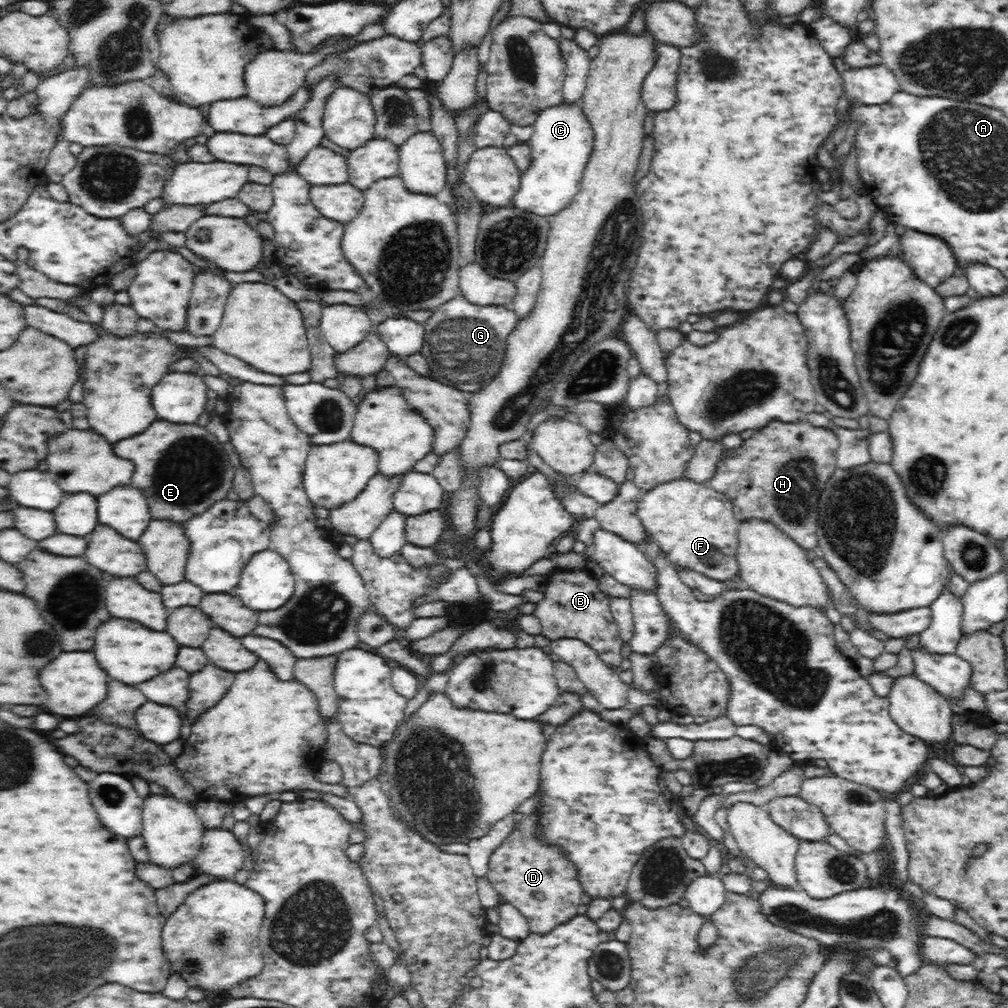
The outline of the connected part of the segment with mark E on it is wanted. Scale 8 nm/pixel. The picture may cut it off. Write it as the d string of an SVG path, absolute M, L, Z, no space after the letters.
M156 420L142 434L130 440L122 439L114 443L113 450L120 458L128 458L134 462L136 470L132 476L132 486L142 490L142 494L148 498L152 518L158 520L176 520L182 524L192 516L206 512L214 502L226 499L226 494L233 488L235 468L230 465L224 448L220 446L214 434L210 434L197 423L172 424L165 420Z

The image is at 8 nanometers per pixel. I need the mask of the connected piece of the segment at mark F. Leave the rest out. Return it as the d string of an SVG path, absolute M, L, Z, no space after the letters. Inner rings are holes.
M683 477L643 492L636 513L648 536L658 542L661 552L677 567L720 581L739 576L739 521L726 495L708 484Z

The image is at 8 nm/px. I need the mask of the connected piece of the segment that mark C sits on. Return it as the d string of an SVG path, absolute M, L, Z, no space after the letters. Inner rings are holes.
M580 102L560 103L556 106L549 106L538 113L533 123L533 134L526 144L531 148L531 162L527 172L521 173L519 190L516 192L510 206L518 208L519 211L530 212L531 215L539 215L543 218L550 218L557 215L565 207L569 207L580 191L580 184L586 169L588 159L593 151L594 132L586 115L582 114Z

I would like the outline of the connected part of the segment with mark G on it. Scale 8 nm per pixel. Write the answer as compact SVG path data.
M462 294L455 296L449 301L450 302L442 304L440 307L434 309L434 314L432 314L432 316L430 316L430 318L428 318L428 320L423 324L425 334L421 354L428 363L428 369L430 369L430 376L432 378L436 379L442 384L457 388L462 392L472 394L481 388L484 388L486 386L486 380L490 380L490 376L497 374L498 364L502 364L502 348L506 348L506 338L508 334L510 334L510 332L516 328L516 324L519 320L517 319L516 314L510 309L510 307L507 306L475 306L474 304L468 303Z

